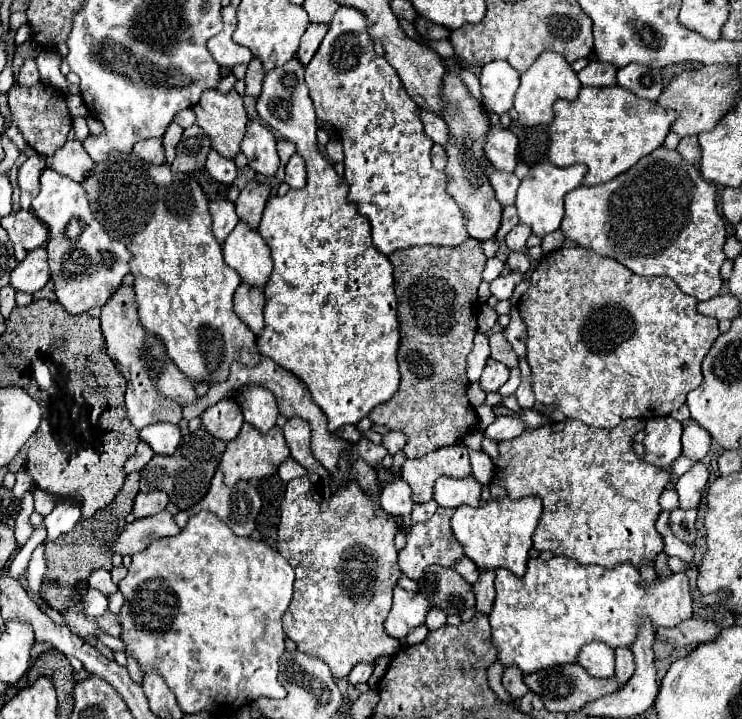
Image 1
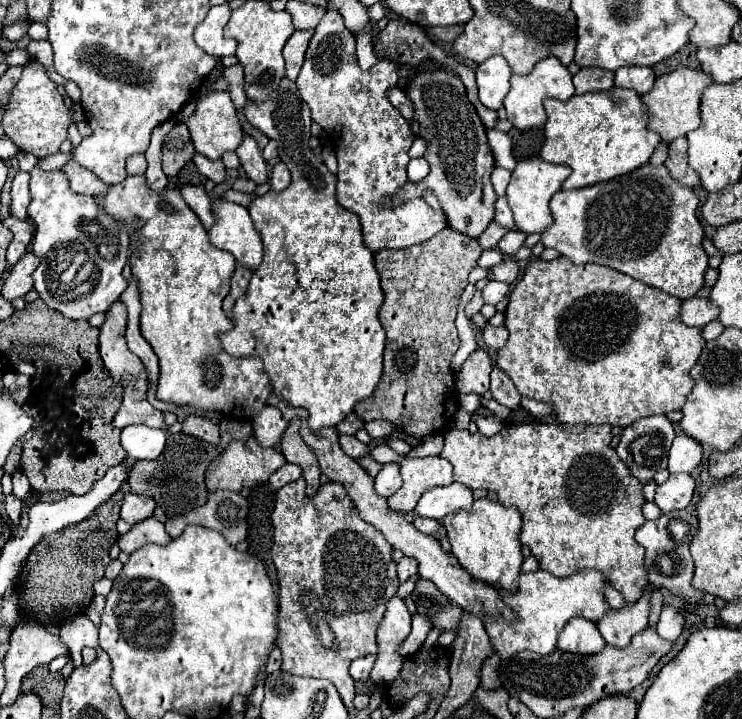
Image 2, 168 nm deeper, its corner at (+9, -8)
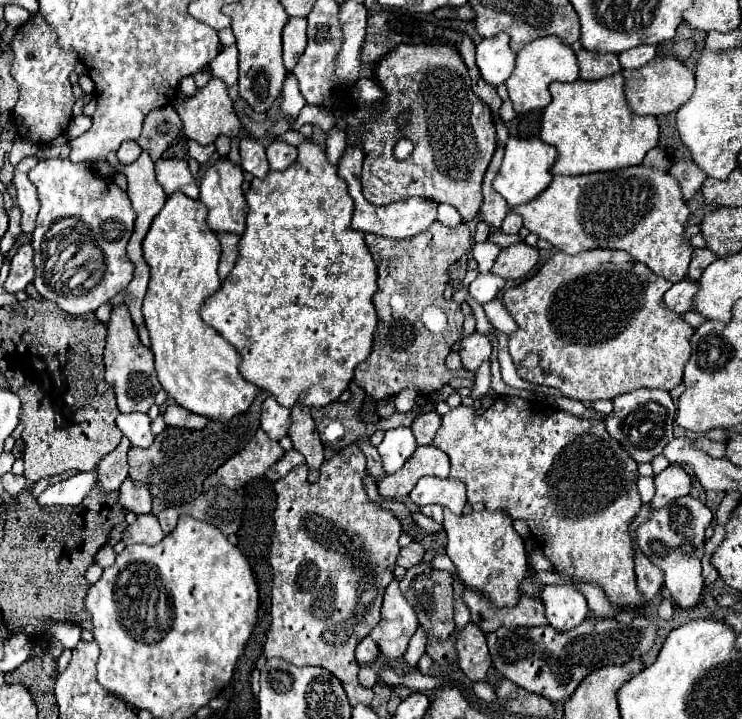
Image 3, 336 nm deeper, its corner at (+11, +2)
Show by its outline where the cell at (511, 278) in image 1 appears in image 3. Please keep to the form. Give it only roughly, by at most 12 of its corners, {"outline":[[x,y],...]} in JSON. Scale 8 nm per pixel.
{"outline":[[478,274],[470,284],[476,302],[486,304],[496,298],[506,280],[492,274]]}

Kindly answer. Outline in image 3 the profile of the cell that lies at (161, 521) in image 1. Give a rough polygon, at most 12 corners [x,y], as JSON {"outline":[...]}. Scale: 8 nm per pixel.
{"outline":[[144,514],[124,532],[124,544],[158,544],[158,518]]}

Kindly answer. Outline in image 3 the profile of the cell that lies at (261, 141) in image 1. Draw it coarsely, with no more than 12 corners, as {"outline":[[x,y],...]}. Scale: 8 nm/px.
{"outline":[[248,136],[240,140],[242,168],[256,178],[268,174],[264,146]]}

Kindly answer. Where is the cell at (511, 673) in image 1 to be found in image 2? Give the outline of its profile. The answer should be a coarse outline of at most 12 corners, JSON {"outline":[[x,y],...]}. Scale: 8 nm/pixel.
{"outline":[[496,652],[484,658],[480,668],[480,686],[494,690],[502,686],[498,680]]}

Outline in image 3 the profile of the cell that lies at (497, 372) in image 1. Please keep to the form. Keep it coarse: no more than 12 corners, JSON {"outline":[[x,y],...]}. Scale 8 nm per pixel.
{"outline":[[474,332],[460,340],[462,366],[476,368],[492,354],[488,336]]}

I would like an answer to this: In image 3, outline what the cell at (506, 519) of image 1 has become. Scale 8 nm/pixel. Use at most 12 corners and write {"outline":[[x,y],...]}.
{"outline":[[444,508],[446,554],[464,586],[514,606],[528,570],[502,510]]}

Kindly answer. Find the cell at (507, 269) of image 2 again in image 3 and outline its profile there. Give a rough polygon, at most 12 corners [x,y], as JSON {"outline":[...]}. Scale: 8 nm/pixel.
{"outline":[[524,242],[500,250],[492,272],[518,280],[538,262]]}

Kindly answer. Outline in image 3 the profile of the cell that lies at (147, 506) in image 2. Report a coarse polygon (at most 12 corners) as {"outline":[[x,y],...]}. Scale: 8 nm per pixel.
{"outline":[[126,478],[120,486],[120,504],[134,514],[152,508],[150,490]]}

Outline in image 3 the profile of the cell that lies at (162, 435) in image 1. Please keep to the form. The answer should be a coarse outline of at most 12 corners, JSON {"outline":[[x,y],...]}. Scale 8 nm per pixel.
{"outline":[[120,414],[116,426],[132,446],[148,448],[154,442],[150,416]]}

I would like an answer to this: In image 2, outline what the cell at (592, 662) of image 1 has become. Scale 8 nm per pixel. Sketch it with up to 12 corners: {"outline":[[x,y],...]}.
{"outline":[[574,616],[558,634],[558,648],[596,654],[604,648],[596,624]]}

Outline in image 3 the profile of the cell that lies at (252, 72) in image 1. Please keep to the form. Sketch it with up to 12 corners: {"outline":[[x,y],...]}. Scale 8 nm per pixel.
{"outline":[[222,48],[210,62],[212,76],[234,86],[238,80],[238,50]]}

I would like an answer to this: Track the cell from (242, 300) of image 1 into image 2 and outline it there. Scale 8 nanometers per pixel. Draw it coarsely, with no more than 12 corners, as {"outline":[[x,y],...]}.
{"outline":[[236,264],[230,294],[222,306],[228,318],[234,302],[246,292],[252,270]]}

